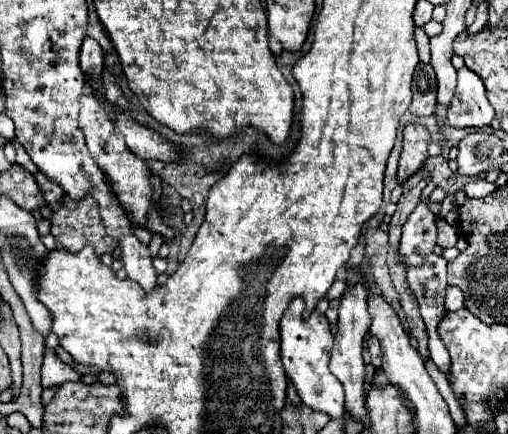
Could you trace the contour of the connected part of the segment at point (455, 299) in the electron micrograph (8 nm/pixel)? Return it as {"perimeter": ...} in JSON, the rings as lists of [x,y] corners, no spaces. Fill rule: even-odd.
{"perimeter":[[[448,286],[448,292],[446,292],[446,310],[448,312],[456,312],[460,308],[464,308],[464,296],[462,296],[462,292],[458,292],[458,288]]]}

